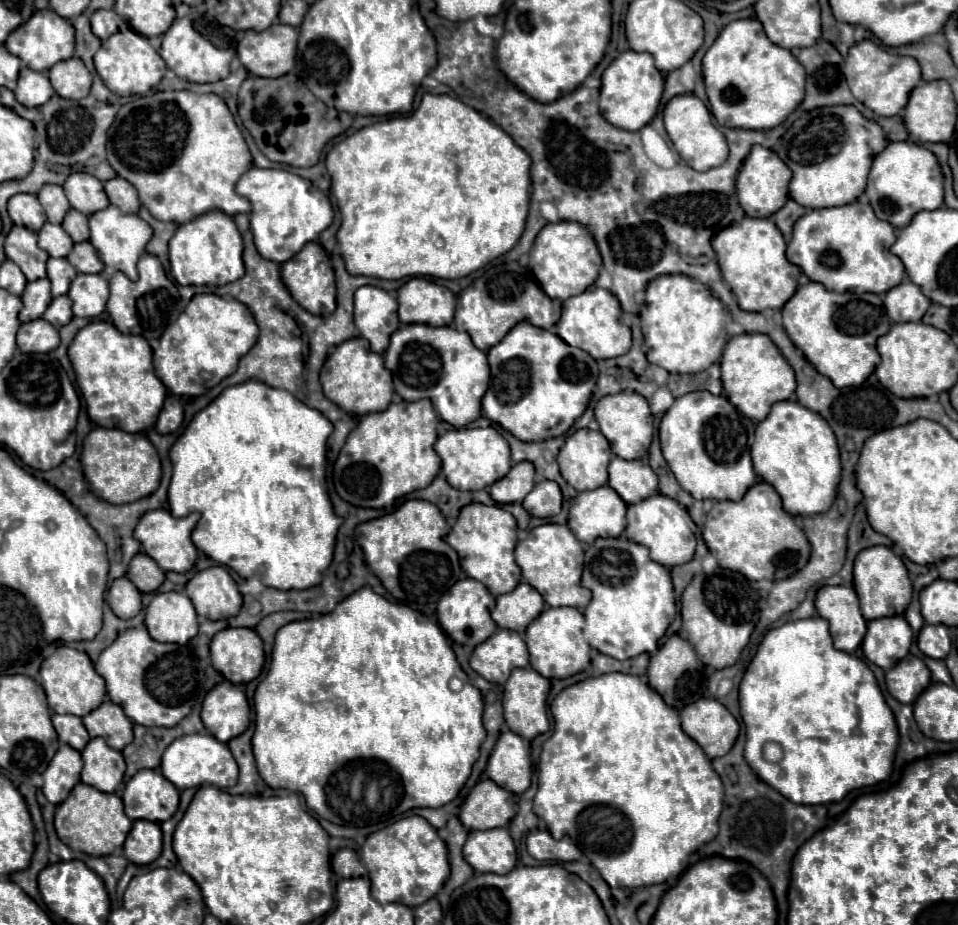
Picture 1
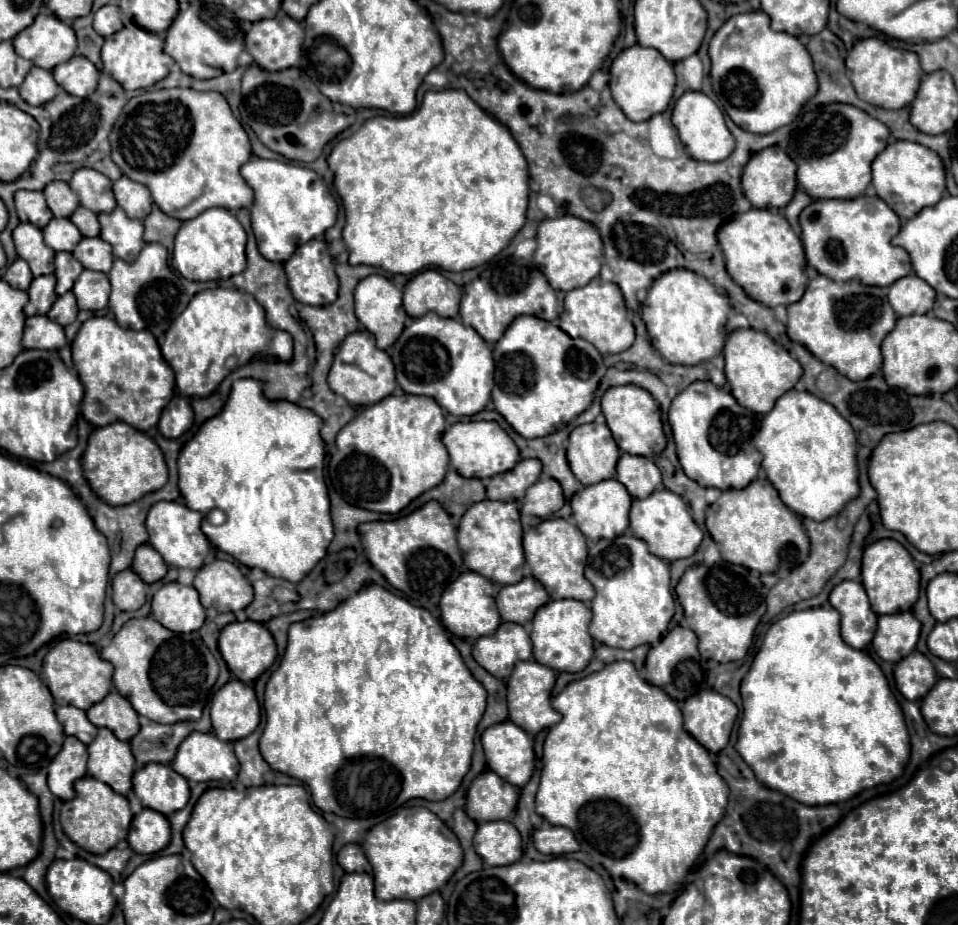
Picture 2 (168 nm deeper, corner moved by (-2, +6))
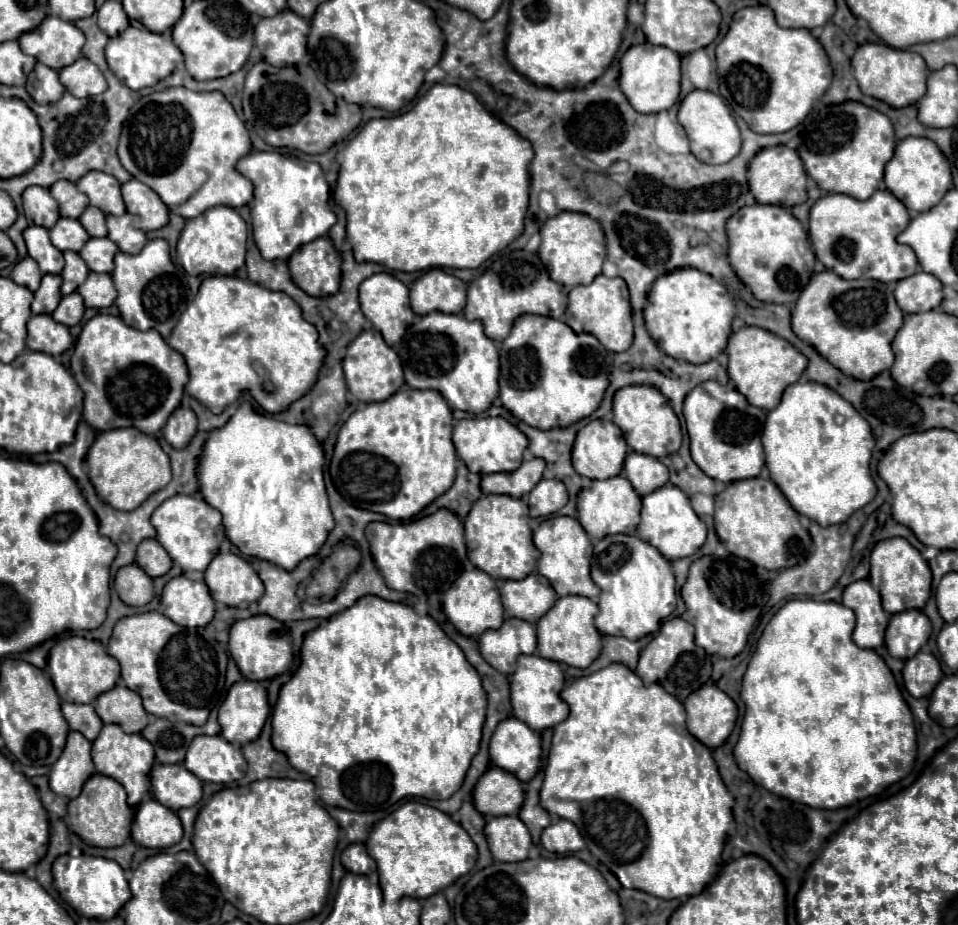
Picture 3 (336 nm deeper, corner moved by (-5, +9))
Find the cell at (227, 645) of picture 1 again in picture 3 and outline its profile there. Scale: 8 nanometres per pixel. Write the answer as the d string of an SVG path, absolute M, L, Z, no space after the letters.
M257 614L247 620L237 620L231 626L229 632L229 652L239 666L243 678L247 680L271 680L273 676L285 672L289 664L293 662L293 650L289 640L289 630L285 630L285 624L265 616Z

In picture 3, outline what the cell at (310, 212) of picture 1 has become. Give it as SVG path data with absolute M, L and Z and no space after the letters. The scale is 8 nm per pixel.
M253 150L237 162L237 170L255 186L251 224L253 240L263 258L287 260L299 246L325 236L337 222L337 216L329 206L329 186L317 162Z

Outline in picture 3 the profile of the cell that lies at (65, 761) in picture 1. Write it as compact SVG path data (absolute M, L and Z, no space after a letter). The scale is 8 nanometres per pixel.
M69 732L61 758L53 764L49 786L55 794L77 798L85 780L95 772L91 760L91 742L79 732Z

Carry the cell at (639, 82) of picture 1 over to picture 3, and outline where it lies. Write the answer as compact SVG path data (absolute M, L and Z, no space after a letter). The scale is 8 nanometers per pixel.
M649 42L631 46L623 58L619 60L621 74L619 74L619 88L623 94L627 94L627 100L635 110L641 114L655 114L661 110L669 110L677 98L679 98L679 80L681 80L681 68L679 68L679 56L673 50L667 50L665 46L653 46Z

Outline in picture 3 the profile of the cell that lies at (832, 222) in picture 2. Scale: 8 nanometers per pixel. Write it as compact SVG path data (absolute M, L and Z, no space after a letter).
M877 190L863 202L845 194L827 194L811 208L809 238L817 260L841 278L897 282L917 272L915 252L911 246L897 242L897 236L907 228L907 224L907 208L889 190Z

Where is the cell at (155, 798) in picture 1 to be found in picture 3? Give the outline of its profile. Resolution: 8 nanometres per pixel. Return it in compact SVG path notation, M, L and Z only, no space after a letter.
M155 764L149 778L153 798L169 810L177 812L201 800L203 784L183 764Z

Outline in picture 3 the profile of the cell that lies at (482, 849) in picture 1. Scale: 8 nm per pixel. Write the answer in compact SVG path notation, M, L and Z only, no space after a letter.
M517 816L489 818L483 830L489 850L499 862L521 862L527 858L531 834Z

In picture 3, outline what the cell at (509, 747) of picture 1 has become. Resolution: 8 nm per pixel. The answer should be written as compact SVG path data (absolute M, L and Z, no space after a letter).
M505 718L489 742L489 756L495 766L529 782L539 770L541 736L517 718Z

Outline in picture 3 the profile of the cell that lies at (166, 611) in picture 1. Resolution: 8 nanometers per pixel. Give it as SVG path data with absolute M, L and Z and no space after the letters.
M185 576L169 580L161 594L163 614L181 626L207 626L215 614L215 602L205 582L193 582Z

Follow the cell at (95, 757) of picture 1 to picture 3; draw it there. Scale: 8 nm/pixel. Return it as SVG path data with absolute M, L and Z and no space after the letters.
M105 724L103 730L99 732L99 738L95 738L95 742L93 742L95 770L103 776L117 780L125 788L127 802L131 806L139 804L145 798L145 794L149 792L149 770L153 766L153 758L155 758L153 746L141 734L125 734L115 724Z

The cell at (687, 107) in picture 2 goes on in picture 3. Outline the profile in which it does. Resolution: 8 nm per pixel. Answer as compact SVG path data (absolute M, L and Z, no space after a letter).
M693 90L689 92L681 106L679 106L679 122L687 132L689 144L691 144L691 154L707 164L723 164L735 158L741 150L741 136L735 118L731 116L731 110L725 106L725 102L707 90Z

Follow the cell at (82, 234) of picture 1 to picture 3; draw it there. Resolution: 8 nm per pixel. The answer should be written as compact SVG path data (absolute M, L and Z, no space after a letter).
M87 206L87 210L81 214L79 222L83 224L83 228L87 230L89 236L105 236L107 234L105 214L95 206Z

